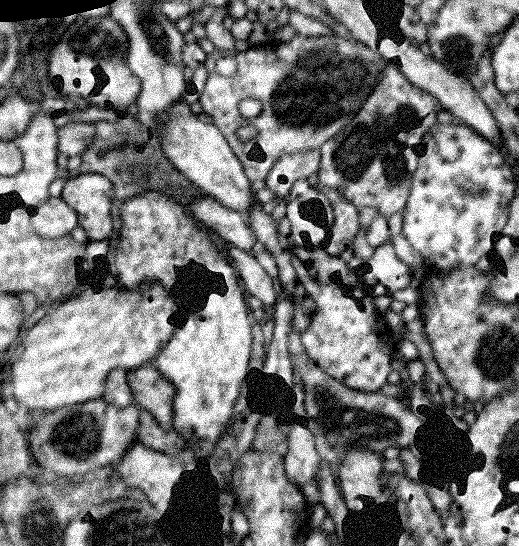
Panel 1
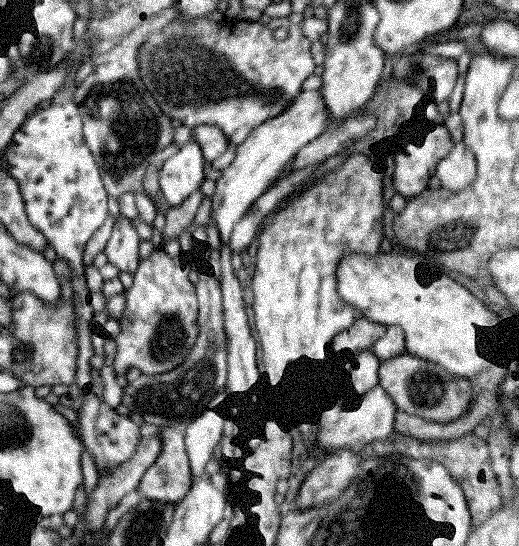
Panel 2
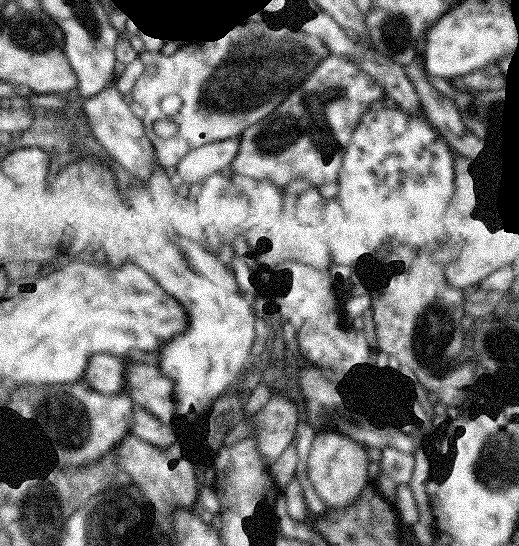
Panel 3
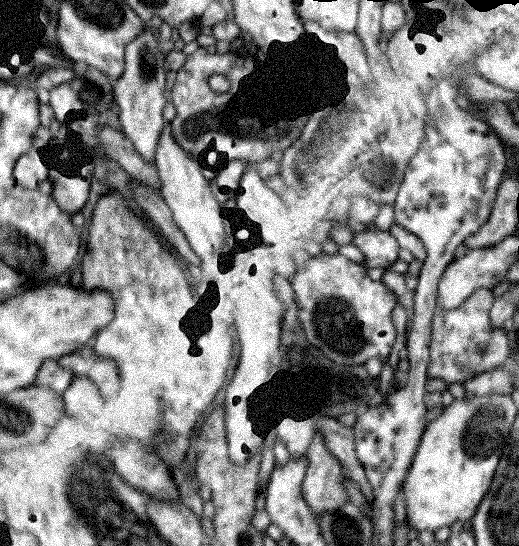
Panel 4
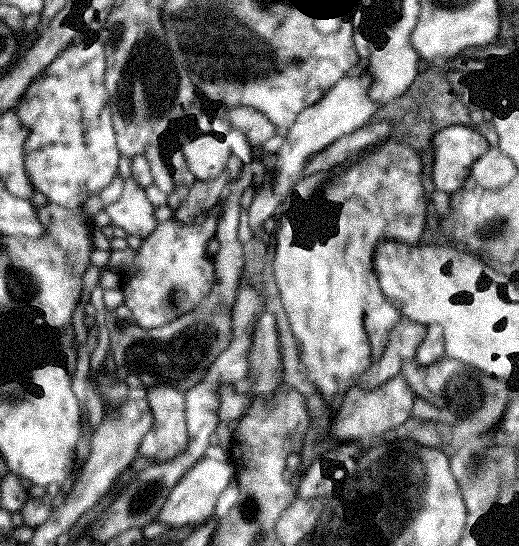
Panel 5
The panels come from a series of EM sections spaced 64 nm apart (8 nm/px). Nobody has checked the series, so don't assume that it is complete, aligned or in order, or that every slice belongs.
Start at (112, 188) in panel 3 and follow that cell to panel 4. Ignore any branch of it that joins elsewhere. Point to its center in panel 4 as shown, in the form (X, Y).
(154, 333)

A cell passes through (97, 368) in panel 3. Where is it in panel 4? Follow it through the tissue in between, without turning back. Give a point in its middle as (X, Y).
(50, 375)

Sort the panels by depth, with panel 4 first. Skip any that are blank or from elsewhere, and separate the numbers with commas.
4, 2, 5, 1, 3

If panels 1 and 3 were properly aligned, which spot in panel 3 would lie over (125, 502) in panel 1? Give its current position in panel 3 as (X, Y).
(117, 492)

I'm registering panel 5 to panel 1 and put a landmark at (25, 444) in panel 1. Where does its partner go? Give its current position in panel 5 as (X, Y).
(512, 403)

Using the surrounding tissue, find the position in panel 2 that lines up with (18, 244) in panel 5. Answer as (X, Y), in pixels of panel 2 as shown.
(27, 299)

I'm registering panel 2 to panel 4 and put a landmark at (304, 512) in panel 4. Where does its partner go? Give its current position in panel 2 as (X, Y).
(187, 511)

